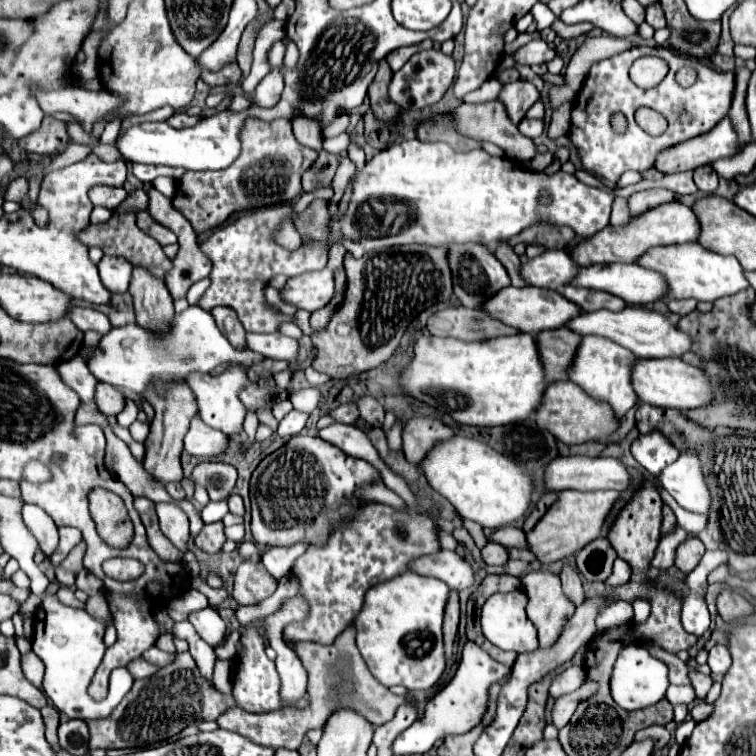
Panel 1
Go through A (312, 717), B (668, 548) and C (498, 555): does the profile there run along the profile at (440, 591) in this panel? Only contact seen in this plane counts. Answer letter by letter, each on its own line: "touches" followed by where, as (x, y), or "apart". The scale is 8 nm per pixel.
A: touches (364, 661)
B: apart
C: apart

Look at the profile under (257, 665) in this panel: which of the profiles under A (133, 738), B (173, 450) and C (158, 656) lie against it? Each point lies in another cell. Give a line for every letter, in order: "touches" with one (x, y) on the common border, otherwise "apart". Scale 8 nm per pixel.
A: touches (234, 700)
B: apart
C: apart

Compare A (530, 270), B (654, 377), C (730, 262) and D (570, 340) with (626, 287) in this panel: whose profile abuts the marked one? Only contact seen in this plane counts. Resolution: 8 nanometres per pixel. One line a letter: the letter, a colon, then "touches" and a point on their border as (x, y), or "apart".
A: touches (575, 276)
B: apart
C: touches (659, 273)
D: apart

